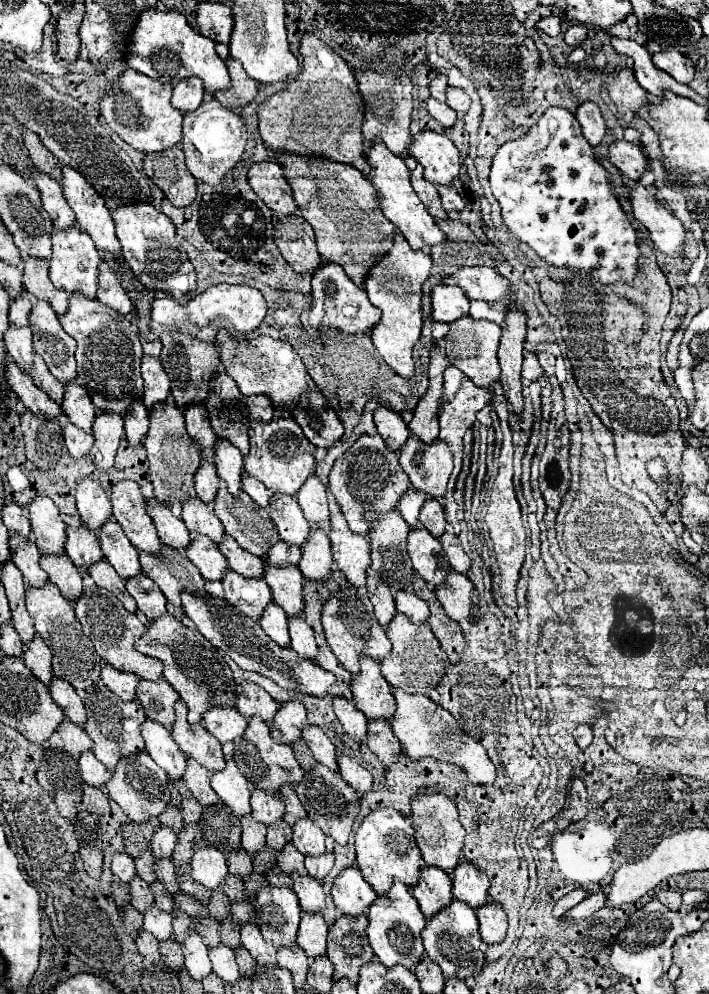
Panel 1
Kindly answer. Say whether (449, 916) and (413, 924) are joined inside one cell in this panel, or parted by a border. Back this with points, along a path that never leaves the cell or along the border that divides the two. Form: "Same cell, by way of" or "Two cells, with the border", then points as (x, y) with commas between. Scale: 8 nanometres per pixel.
Two cells, with the border (425, 954), (425, 949), (422, 941), (422, 931), (426, 926), (427, 918)

